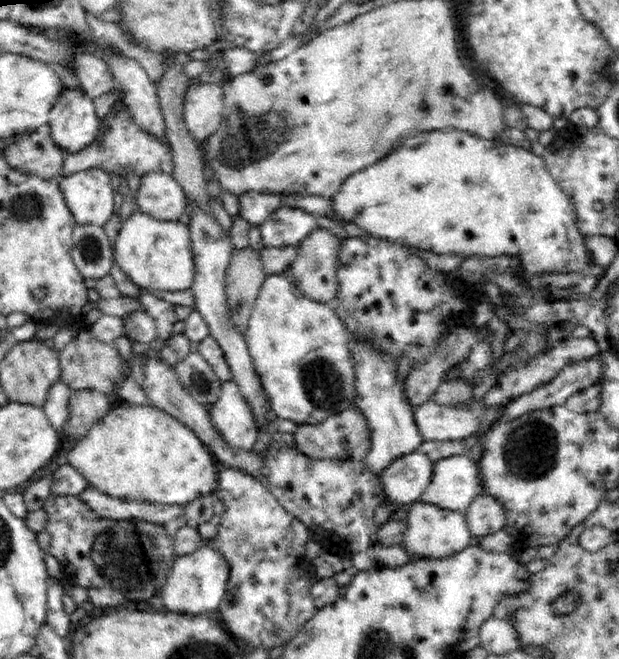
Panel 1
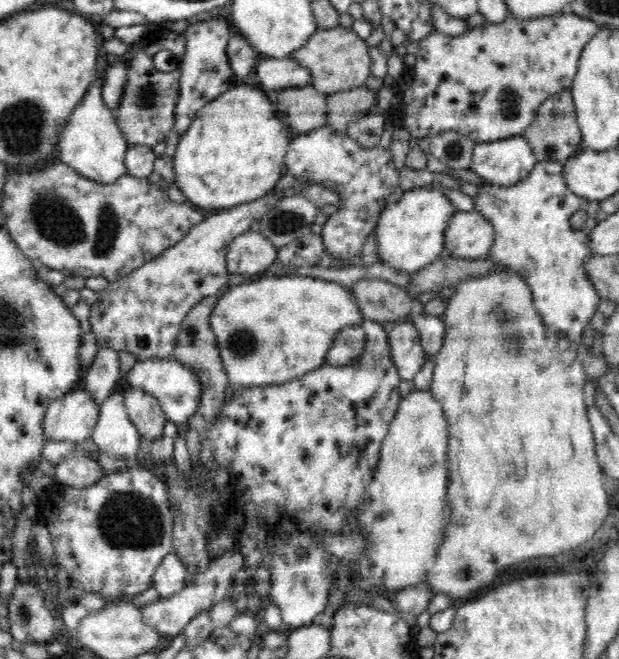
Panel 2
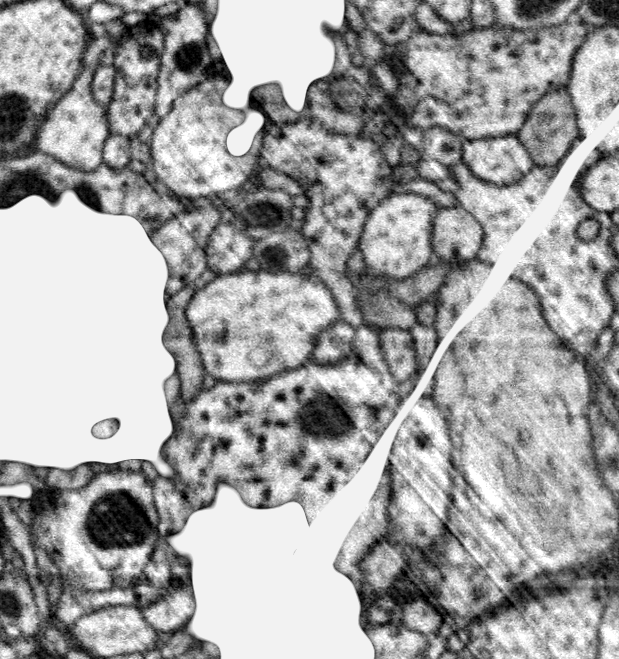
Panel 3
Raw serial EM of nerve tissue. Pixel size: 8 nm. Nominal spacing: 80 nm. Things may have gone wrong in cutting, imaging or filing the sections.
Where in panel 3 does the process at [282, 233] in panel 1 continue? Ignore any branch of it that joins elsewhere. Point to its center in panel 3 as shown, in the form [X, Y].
[398, 345]

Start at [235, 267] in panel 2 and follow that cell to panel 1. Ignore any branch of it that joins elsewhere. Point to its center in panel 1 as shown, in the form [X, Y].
[231, 416]

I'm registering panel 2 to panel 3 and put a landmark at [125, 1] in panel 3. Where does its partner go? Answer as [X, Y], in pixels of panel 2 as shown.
[142, 13]

